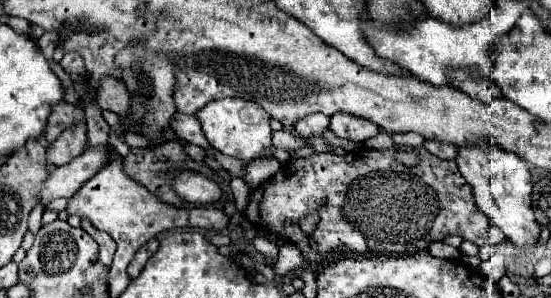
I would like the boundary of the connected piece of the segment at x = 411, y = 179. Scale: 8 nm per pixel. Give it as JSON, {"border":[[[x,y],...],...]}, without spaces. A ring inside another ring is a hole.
{"border":[[[420,146],[416,150],[422,158],[420,166],[404,168],[394,160],[394,152],[396,148],[360,148],[342,156],[312,154],[288,162],[276,176],[262,182],[250,194],[246,216],[256,228],[282,234],[300,248],[308,262],[318,266],[344,252],[408,256],[428,250],[432,242],[440,242],[452,234],[482,246],[490,222],[476,206],[472,188],[458,172],[456,162],[442,160]],[[322,200],[326,200],[326,204],[322,204]],[[314,210],[320,212],[320,224],[312,234],[316,248],[310,246],[310,238],[298,228],[298,218]],[[286,220],[292,224],[284,226]]]}

